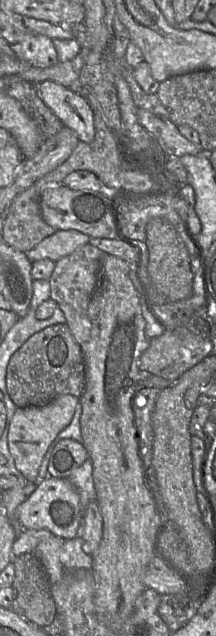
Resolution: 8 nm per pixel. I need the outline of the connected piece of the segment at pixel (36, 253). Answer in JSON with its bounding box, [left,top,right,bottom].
[26,230,90,263]

